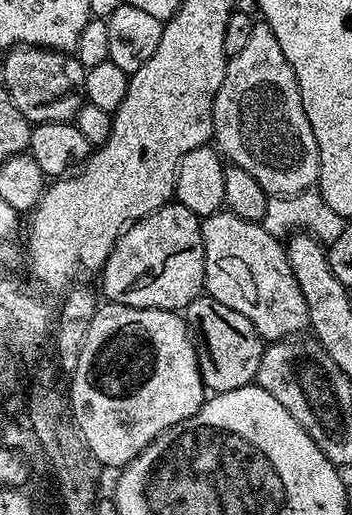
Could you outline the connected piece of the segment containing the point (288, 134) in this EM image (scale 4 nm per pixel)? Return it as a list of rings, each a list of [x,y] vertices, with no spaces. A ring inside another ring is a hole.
[[[254,23],[245,49],[228,57],[225,77],[213,99],[212,139],[220,155],[232,167],[247,170],[270,197],[308,192],[318,183],[319,150],[303,110],[299,82],[267,23]]]

